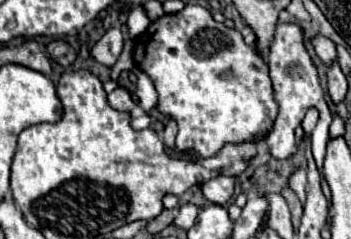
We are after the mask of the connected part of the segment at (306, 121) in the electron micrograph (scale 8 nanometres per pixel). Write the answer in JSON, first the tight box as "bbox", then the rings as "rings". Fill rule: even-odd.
{"bbox":[301,108,319,138],"rings":[[[310,108],[307,111],[307,113],[301,123],[305,136],[308,136],[309,138],[311,137],[312,132],[314,131],[316,124],[318,122],[318,119],[319,119],[319,113],[318,113],[317,109]]]}

